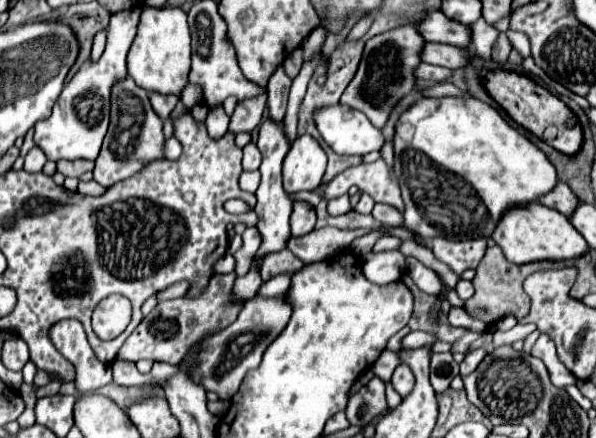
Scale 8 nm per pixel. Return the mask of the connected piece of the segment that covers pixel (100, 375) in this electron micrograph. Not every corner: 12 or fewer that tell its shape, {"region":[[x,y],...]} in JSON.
{"region":[[79,321],[51,325],[49,339],[77,369],[75,387],[93,393],[113,379]]}

